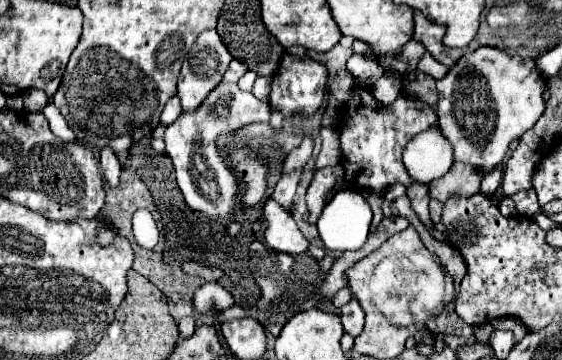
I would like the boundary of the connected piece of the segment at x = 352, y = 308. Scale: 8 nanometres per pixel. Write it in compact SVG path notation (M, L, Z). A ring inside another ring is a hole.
M355 297L341 307L341 323L349 335L353 335L353 337L361 335L363 323L365 323L365 313Z

